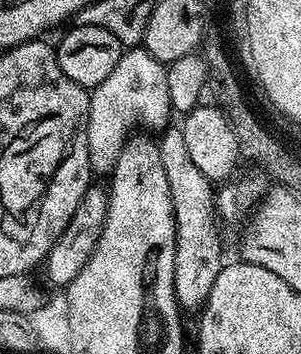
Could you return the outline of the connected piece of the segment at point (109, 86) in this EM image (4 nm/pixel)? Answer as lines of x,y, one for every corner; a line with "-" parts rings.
128,49
121,54
118,65
110,72
110,77
102,85
91,88
88,101
88,160
93,172
111,172
118,161
118,153
124,147
126,132
134,123
144,122
148,127
161,128
169,122
168,115
173,114
172,102
168,89
168,69
145,49

